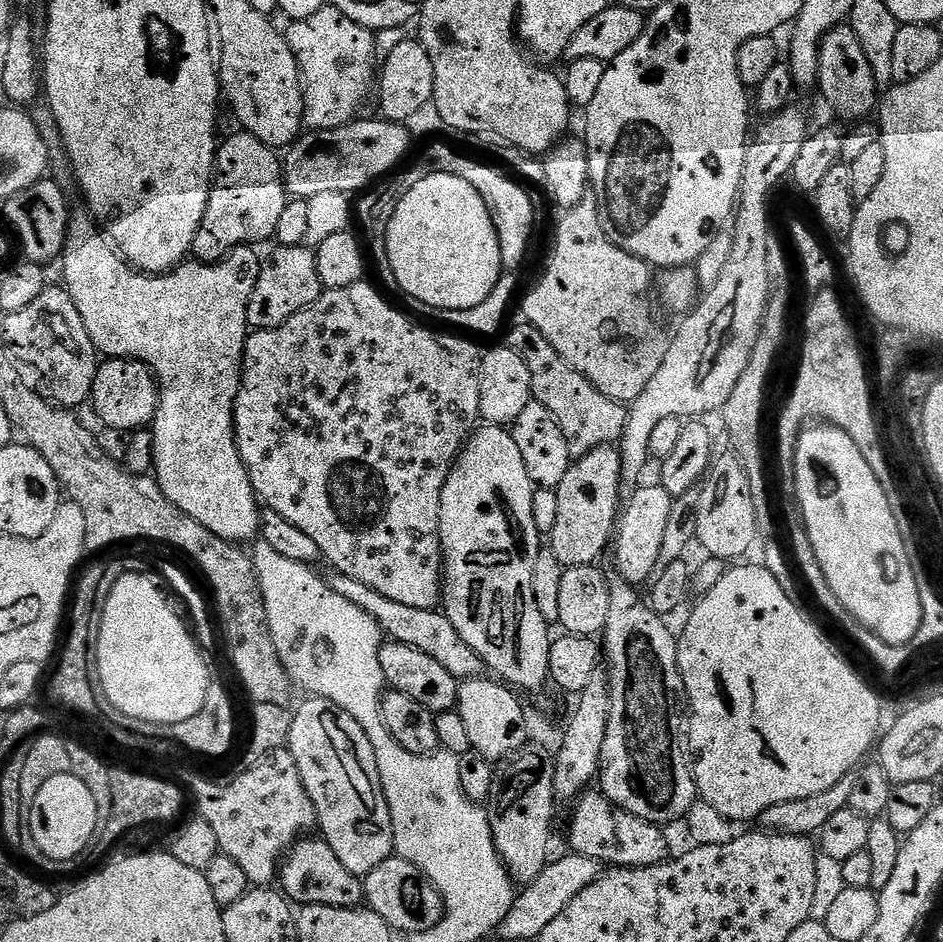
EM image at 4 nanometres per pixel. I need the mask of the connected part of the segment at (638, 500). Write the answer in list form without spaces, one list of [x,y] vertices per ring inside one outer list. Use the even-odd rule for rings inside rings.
[[[659,483],[647,484],[637,488],[627,497],[614,533],[614,552],[616,548],[616,568],[620,571],[617,572],[619,579],[633,586],[647,585],[650,572],[657,565],[674,499],[670,494],[666,494],[666,490],[660,487]]]

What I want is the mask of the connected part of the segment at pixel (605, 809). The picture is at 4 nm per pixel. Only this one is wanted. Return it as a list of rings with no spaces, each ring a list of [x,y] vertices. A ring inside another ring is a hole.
[[[585,791],[575,801],[574,807],[576,809],[572,812],[572,821],[568,824],[568,840],[572,843],[572,852],[594,858],[602,866],[618,868],[645,868],[669,859],[670,840],[661,825],[646,822],[625,808],[619,808],[599,791]]]

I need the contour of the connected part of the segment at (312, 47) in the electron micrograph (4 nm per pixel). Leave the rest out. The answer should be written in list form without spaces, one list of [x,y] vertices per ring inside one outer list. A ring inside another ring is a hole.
[[[331,4],[310,18],[291,21],[287,26],[284,33],[299,62],[304,86],[305,127],[324,131],[351,123],[376,82],[378,53],[373,31],[347,18]]]

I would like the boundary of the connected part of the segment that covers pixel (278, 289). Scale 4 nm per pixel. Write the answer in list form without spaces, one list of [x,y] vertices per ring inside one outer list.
[[[277,247],[275,251],[269,260],[267,257],[261,263],[258,286],[254,286],[254,294],[250,294],[248,327],[252,330],[282,326],[287,320],[294,318],[294,314],[309,308],[322,291],[318,278],[318,262],[311,247]]]

